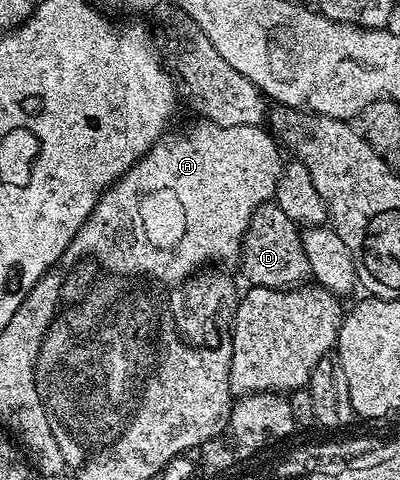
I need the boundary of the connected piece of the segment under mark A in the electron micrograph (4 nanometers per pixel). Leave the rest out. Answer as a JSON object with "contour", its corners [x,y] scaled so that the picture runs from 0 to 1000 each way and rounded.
{"contour":[[[518,252],[498,254],[463,277],[460,290],[420,290],[423,285],[393,290],[390,300],[353,331],[345,331],[305,371],[293,373],[278,390],[263,396],[250,417],[235,427],[235,435],[215,452],[215,460],[188,483],[190,515],[180,515],[180,525],[190,523],[185,540],[190,540],[190,531],[215,535],[220,531],[215,523],[230,523],[235,535],[260,540],[260,548],[270,548],[270,556],[280,556],[280,565],[370,565],[370,573],[400,573],[400,581],[440,581],[458,592],[473,577],[488,575],[513,552],[550,552],[540,548],[570,548],[578,540],[583,546],[598,533],[600,502],[625,469],[625,452],[635,452],[640,438],[655,425],[673,421],[690,404],[695,369],[705,360],[705,329],[700,331],[700,315],[690,308],[693,292],[688,288],[680,292],[660,275],[658,263],[575,260],[558,265]]]}

